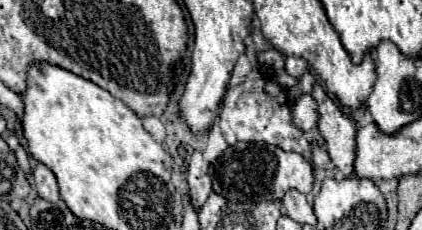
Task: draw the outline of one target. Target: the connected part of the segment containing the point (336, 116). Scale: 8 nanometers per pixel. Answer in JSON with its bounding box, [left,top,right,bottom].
[313,84,357,176]

